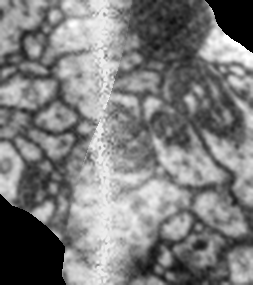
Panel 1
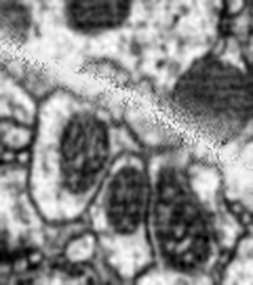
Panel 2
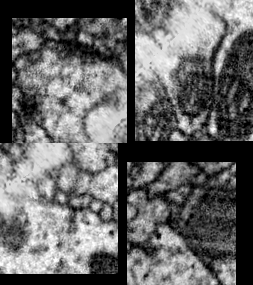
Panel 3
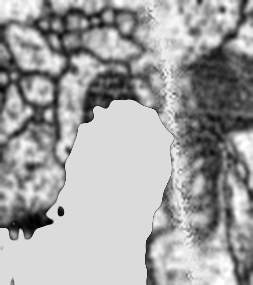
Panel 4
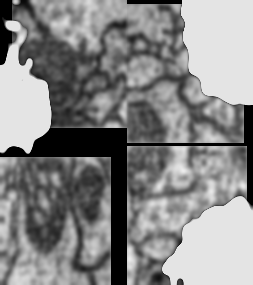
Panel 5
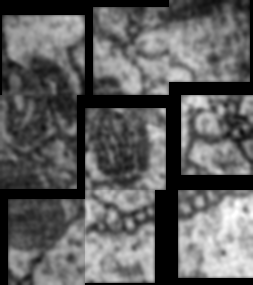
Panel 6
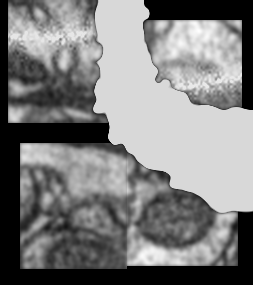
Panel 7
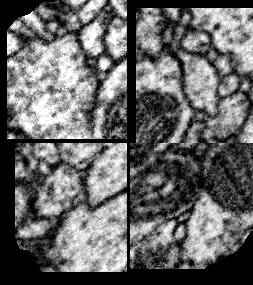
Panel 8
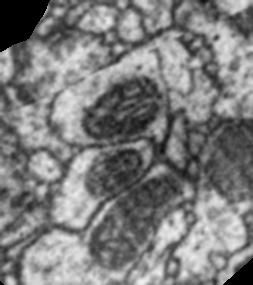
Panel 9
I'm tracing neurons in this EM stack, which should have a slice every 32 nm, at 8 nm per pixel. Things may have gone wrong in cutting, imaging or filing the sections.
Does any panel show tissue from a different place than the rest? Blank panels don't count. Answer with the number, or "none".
7

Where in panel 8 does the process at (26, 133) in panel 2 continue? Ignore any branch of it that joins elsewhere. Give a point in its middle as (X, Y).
(119, 40)

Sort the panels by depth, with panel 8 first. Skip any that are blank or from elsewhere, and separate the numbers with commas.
8, 1, 5, 4, 6, 3, 9, 2

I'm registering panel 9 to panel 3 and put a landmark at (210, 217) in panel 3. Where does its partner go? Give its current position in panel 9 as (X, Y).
(231, 153)

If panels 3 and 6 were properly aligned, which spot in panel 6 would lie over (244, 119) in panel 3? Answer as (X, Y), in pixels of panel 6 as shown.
(16, 118)

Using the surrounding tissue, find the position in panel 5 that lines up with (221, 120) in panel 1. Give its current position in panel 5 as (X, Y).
(47, 214)

